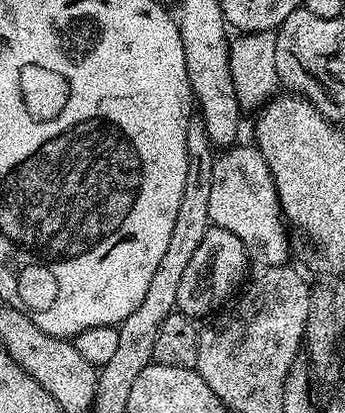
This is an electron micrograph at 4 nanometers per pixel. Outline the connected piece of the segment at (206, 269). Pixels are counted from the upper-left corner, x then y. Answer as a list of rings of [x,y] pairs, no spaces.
[[[212,227],[206,233],[206,237],[202,237],[202,245],[198,245],[198,253],[194,253],[190,261],[188,274],[184,276],[182,285],[178,285],[176,305],[179,314],[189,317],[208,314],[211,316],[221,306],[219,303],[245,282],[244,270],[247,267],[250,267],[250,260],[244,251],[242,241],[238,241],[238,237],[234,237],[234,233],[226,229]]]

